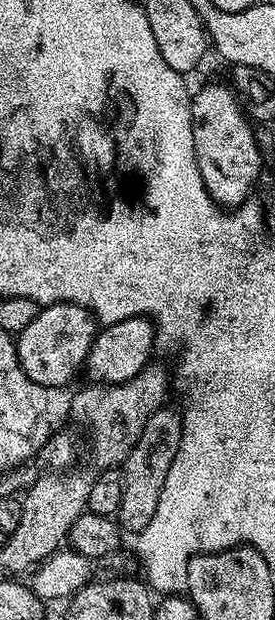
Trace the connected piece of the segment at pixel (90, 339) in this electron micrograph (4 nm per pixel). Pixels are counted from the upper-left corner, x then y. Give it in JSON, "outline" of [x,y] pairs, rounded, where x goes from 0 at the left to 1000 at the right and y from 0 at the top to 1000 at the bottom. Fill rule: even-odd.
{"outline":[[[211,489],[142,497],[113,524],[87,527],[87,534],[58,540],[65,577],[73,592],[87,592],[87,605],[102,605],[116,618],[145,618],[175,631],[233,626],[280,602],[302,600],[313,576],[327,571],[360,529],[342,506],[287,492]]]}

